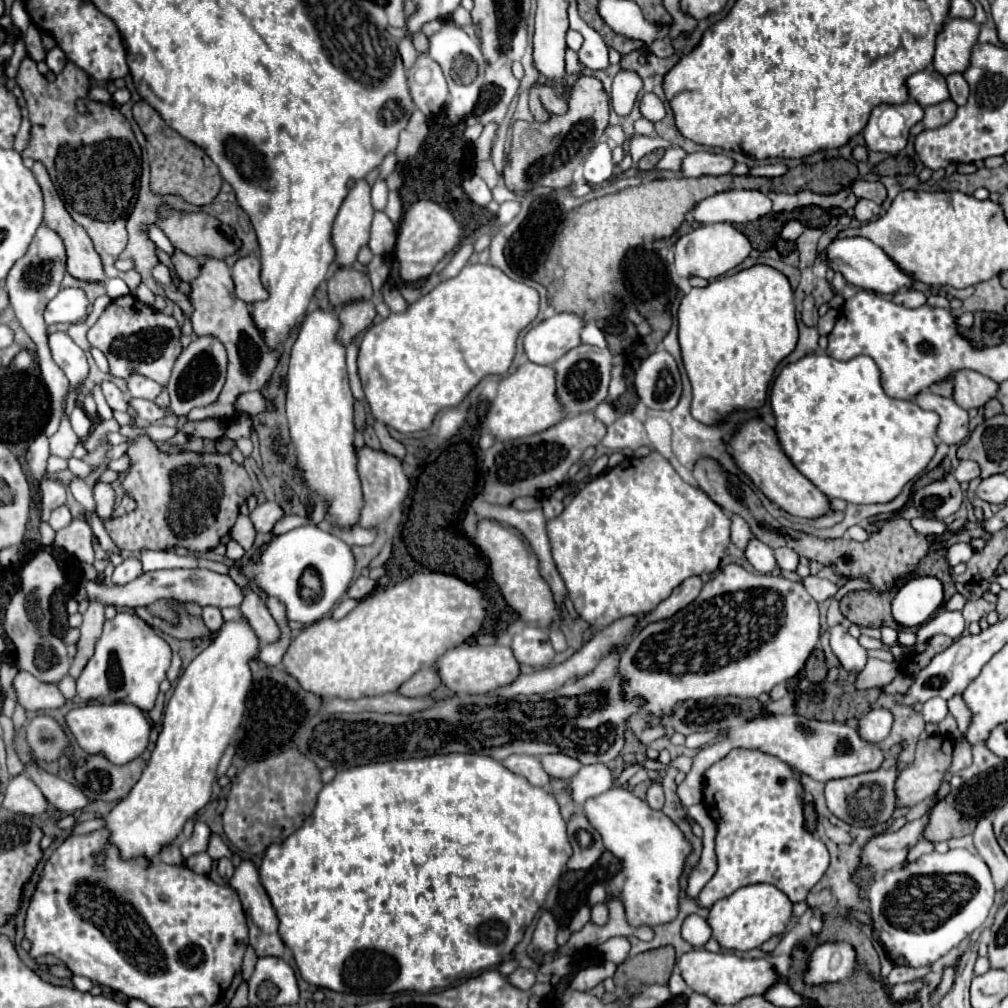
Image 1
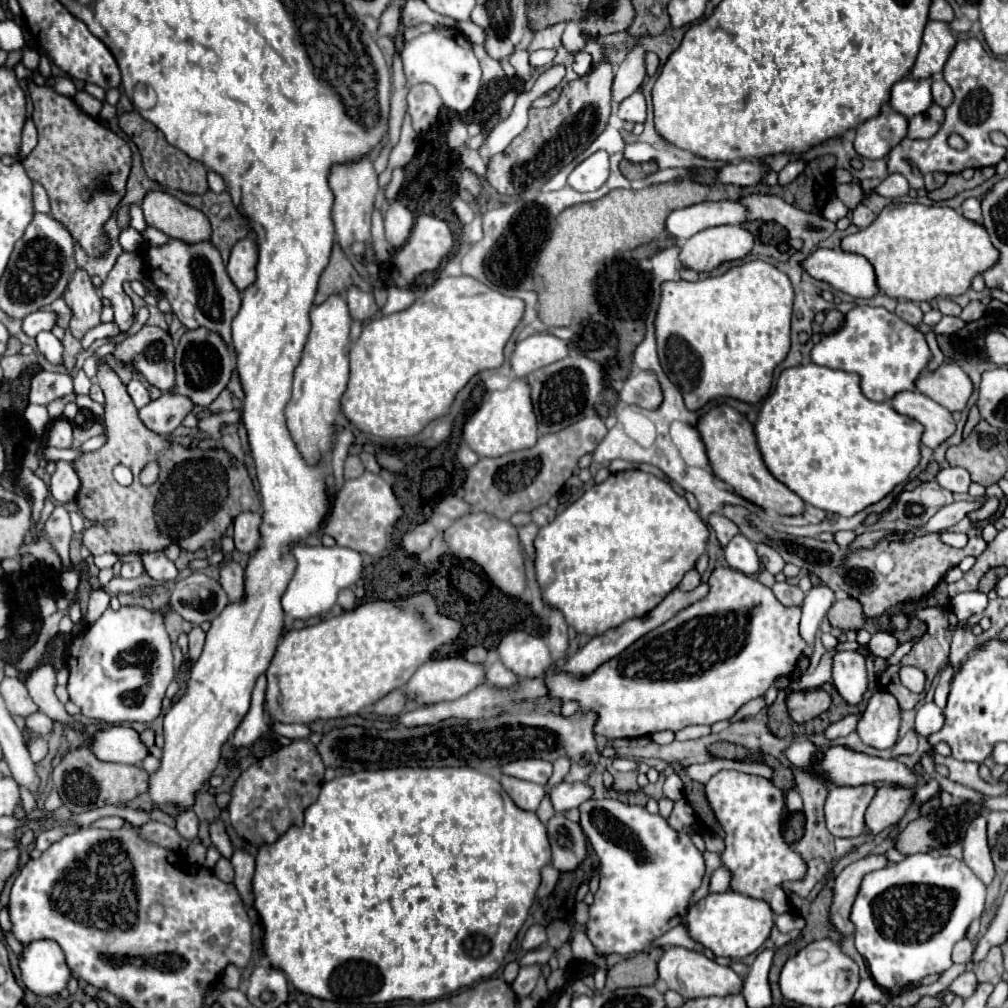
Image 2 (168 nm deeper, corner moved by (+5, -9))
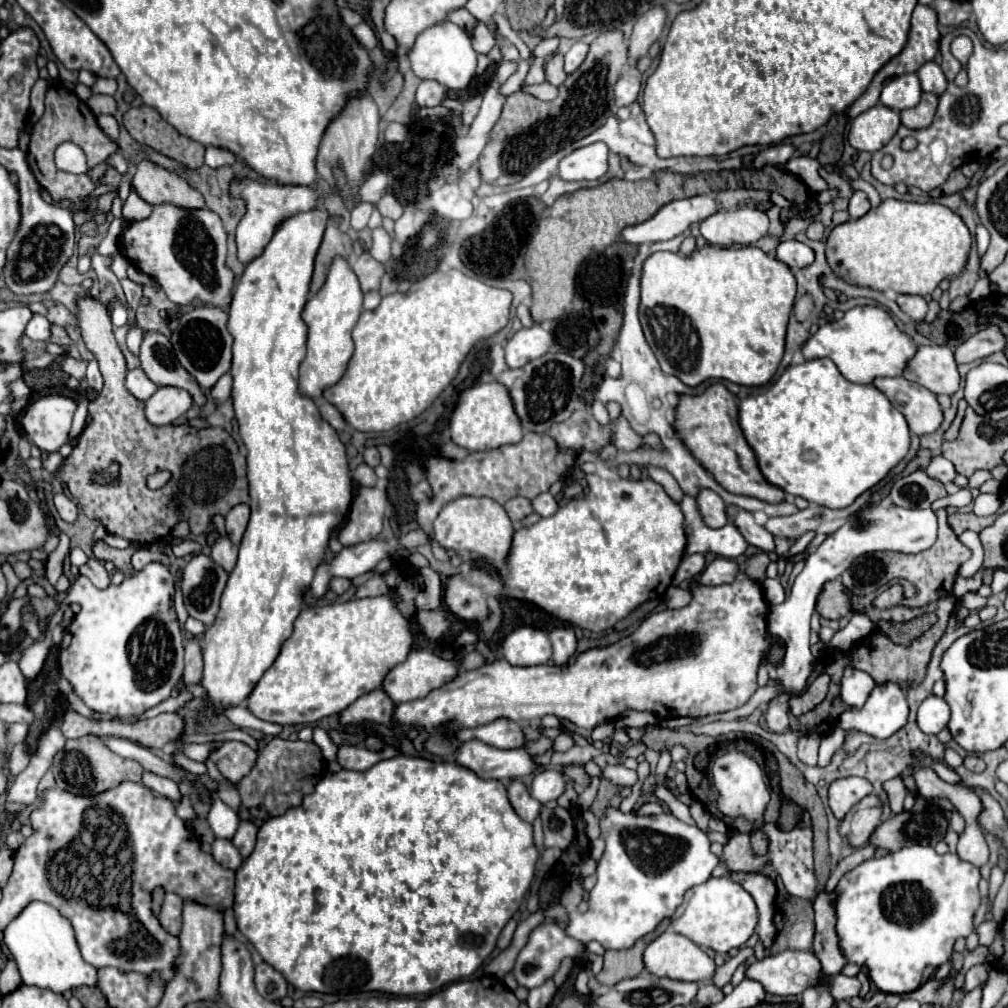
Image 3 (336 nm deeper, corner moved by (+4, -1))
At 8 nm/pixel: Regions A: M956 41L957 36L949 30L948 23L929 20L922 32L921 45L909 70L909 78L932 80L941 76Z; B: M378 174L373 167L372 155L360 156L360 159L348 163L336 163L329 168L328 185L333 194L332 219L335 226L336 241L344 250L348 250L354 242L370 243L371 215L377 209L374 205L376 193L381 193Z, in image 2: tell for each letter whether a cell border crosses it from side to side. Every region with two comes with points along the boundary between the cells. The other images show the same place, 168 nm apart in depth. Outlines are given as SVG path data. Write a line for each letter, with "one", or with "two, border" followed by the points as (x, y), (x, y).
A: one
B: one

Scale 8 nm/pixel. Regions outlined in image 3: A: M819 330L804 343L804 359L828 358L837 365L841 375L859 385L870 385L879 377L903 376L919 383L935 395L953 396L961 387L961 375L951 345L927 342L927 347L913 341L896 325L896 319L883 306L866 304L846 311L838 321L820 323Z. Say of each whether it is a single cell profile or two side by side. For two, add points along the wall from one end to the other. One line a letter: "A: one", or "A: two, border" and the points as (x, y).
A: two, border (920, 344), (905, 364), (902, 375)

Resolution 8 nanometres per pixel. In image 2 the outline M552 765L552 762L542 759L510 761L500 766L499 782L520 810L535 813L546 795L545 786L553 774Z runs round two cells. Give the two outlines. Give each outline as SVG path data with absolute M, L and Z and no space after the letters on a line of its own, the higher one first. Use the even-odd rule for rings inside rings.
M517 759L500 766L498 775L509 775L530 783L546 786L553 774L552 762L542 759Z
M498 775L499 782L509 799L520 808L520 810L535 813L546 795L545 786L537 785L537 783L530 783L523 781L523 779L516 779L509 777L509 775Z

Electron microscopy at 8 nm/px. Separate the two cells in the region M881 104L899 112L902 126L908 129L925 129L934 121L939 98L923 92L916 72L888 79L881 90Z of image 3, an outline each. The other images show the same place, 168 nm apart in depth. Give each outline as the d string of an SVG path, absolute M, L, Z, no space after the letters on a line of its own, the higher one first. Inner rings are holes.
M916 72L905 73L886 81L881 90L880 102L900 112L916 107L923 95L921 80L917 78Z
M924 92L921 101L916 107L899 112L902 126L908 129L925 129L934 121L938 109L939 98L934 93Z

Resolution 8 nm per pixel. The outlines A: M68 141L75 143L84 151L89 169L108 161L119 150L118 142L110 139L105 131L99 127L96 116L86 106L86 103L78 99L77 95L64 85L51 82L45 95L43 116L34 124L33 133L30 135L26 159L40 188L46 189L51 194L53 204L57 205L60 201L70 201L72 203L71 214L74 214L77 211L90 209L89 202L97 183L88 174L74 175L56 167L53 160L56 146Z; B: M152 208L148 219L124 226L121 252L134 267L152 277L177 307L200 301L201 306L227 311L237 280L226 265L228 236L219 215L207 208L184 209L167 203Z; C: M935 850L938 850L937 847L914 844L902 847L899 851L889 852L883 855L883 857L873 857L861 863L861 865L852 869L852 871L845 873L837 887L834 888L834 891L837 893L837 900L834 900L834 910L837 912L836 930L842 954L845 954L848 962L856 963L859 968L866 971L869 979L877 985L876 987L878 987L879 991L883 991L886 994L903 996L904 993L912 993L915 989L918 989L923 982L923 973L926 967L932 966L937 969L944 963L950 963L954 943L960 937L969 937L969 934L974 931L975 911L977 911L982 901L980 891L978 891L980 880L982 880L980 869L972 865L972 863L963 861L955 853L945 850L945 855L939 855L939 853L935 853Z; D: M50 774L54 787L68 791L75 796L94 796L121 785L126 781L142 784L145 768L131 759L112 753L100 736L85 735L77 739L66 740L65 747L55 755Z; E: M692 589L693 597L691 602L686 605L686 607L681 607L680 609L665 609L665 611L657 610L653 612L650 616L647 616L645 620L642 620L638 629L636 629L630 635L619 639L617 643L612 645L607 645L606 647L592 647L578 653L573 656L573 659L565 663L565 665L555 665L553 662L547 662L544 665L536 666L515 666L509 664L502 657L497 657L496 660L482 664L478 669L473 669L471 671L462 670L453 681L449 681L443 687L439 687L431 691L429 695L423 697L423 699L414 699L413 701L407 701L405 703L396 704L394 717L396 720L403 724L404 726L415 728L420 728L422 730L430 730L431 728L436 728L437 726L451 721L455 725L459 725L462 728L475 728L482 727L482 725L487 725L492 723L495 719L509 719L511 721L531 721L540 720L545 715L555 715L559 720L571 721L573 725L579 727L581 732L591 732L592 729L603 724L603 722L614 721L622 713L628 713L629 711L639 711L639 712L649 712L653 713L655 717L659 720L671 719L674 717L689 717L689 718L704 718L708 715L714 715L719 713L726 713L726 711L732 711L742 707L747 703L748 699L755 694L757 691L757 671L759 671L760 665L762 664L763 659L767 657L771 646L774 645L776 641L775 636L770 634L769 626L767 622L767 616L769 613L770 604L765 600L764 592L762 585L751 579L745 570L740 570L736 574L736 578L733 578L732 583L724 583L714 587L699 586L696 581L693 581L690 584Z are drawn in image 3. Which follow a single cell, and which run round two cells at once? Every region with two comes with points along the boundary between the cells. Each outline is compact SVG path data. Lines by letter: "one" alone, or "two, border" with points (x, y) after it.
A: one
B: one
C: one
D: one
E: one

